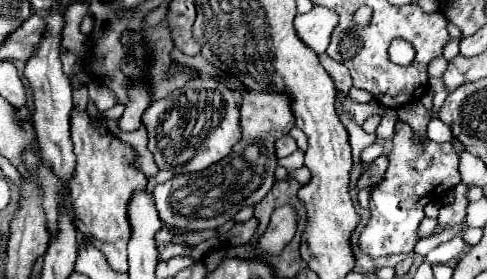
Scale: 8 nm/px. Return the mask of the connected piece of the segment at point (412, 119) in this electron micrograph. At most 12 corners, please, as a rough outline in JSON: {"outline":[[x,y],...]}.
{"outline":[[421,103],[397,109],[416,140],[426,140],[430,114]]}

